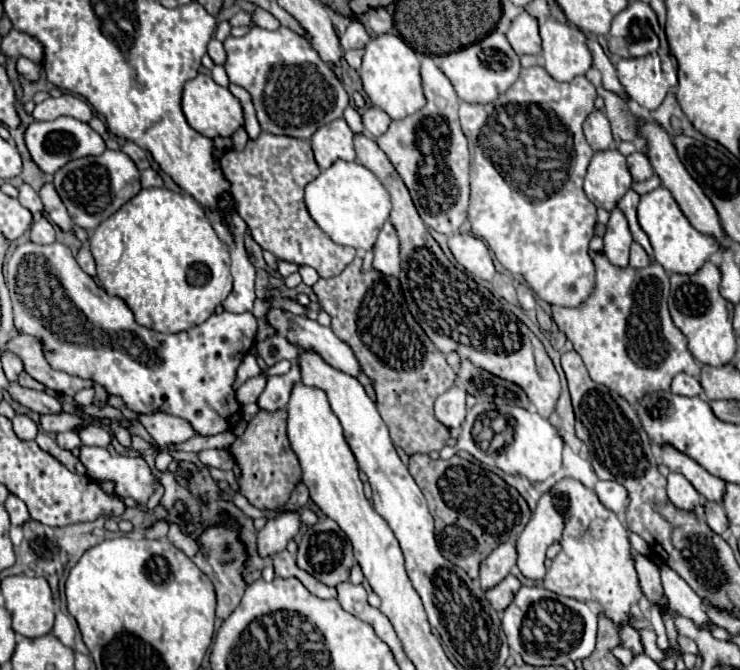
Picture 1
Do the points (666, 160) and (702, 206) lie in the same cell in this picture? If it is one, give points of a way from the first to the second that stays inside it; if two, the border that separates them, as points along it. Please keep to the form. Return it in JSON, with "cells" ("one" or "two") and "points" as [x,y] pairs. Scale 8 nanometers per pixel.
{"cells":"one","points":[[701,207]]}

